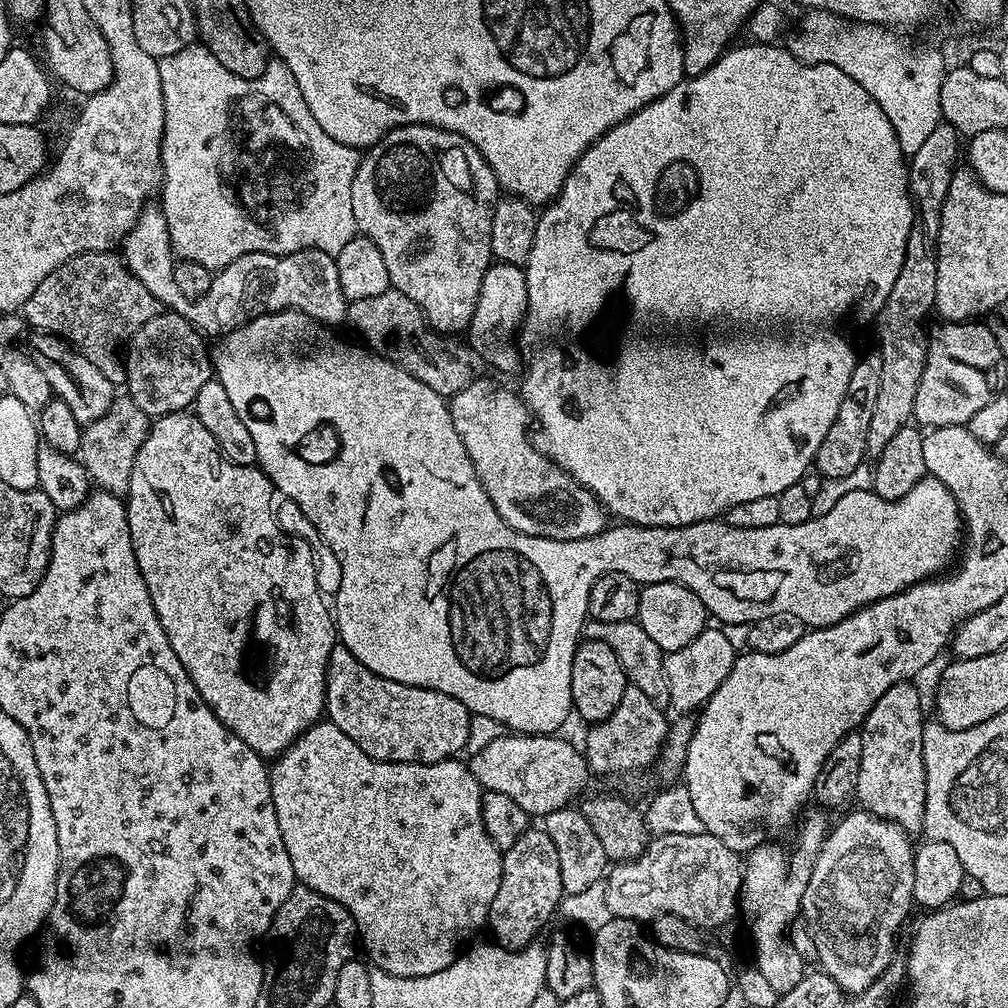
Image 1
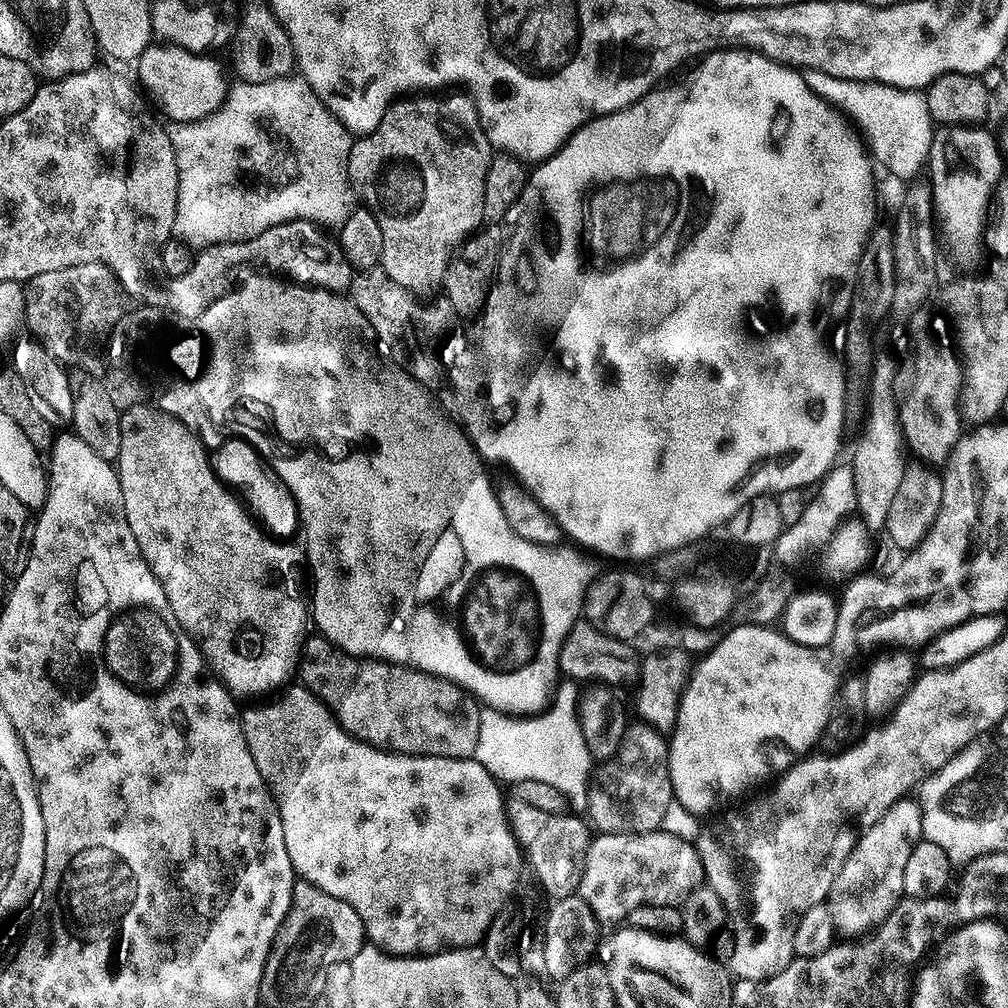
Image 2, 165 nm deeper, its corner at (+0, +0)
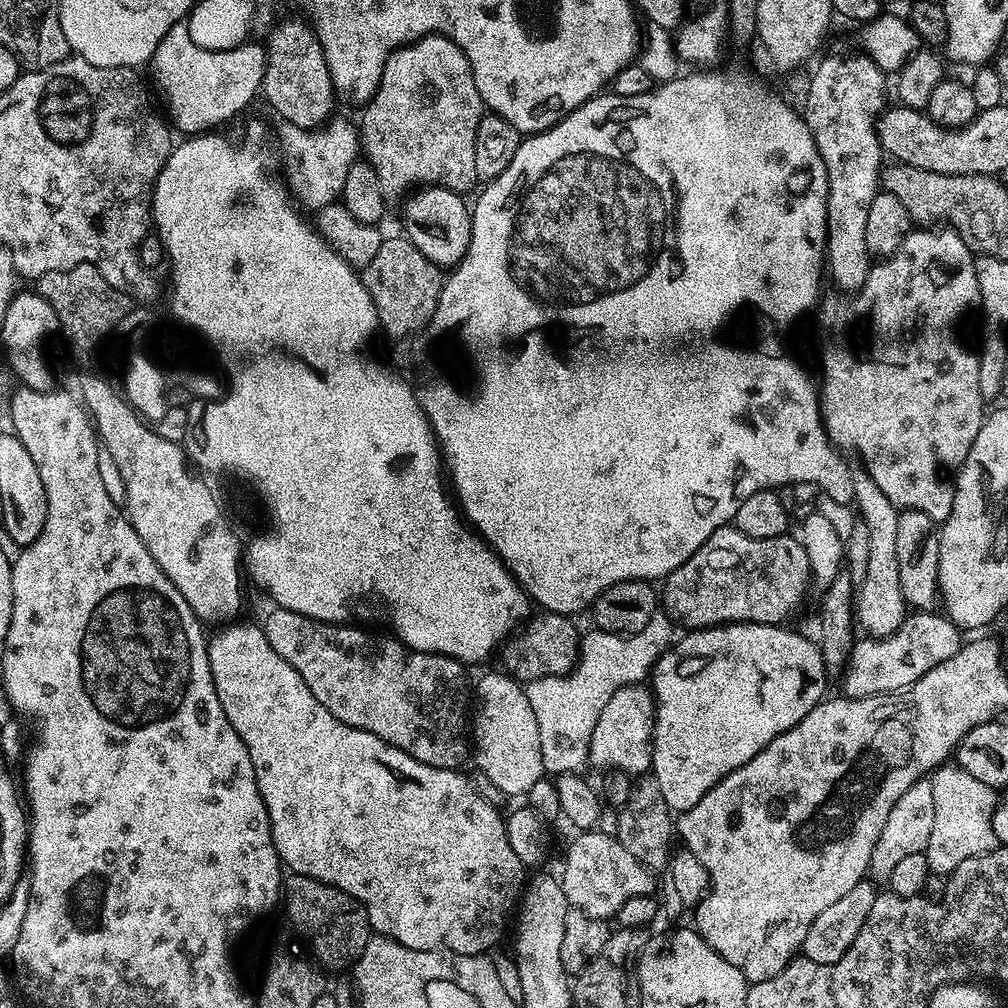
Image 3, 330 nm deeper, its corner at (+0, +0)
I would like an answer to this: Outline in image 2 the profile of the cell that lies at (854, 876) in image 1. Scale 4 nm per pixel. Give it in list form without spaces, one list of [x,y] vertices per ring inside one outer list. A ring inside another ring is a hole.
[[[916,798],[894,802],[874,826],[864,829],[856,842],[856,849],[844,860],[844,868],[826,901],[836,932],[844,935],[841,937],[863,937],[886,919],[898,901],[905,899],[902,877],[906,862],[910,850],[920,843],[923,834],[922,810]]]

